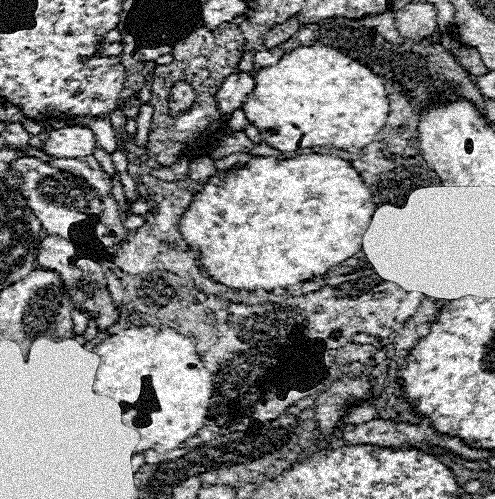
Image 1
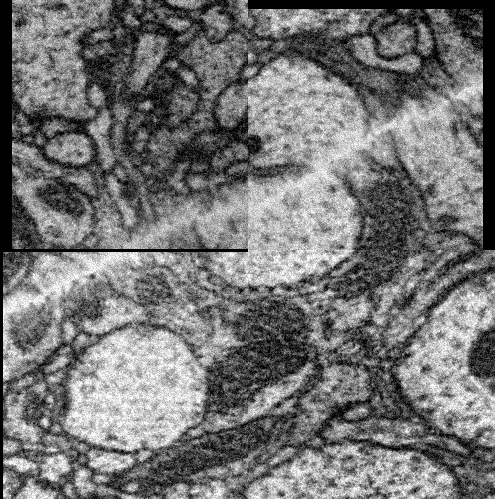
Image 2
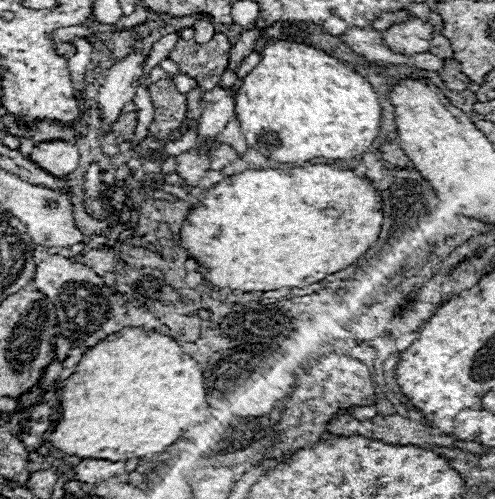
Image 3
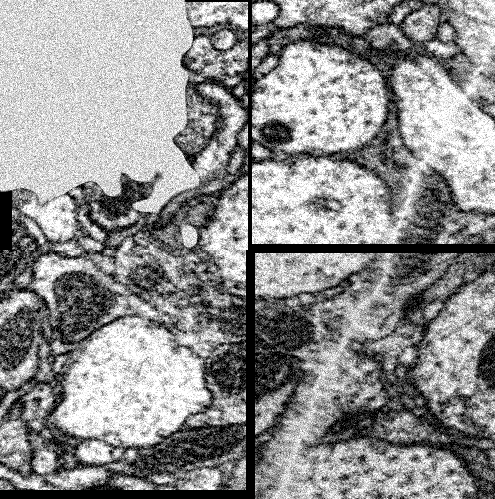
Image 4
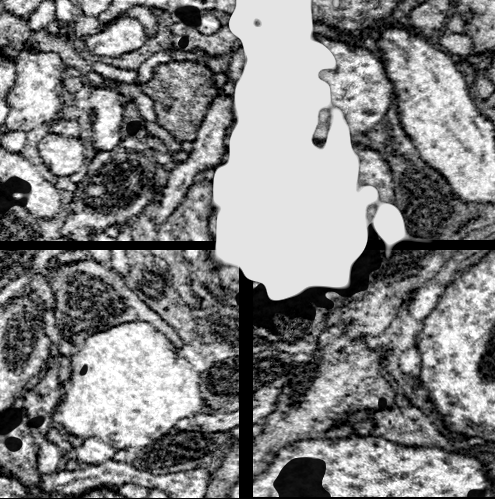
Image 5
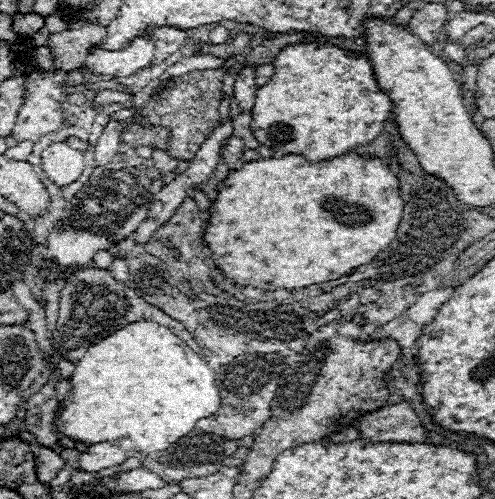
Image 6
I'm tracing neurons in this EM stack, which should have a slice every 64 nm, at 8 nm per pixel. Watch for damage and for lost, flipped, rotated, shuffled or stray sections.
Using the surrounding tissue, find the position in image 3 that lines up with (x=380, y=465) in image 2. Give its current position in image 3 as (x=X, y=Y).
(x=382, y=464)

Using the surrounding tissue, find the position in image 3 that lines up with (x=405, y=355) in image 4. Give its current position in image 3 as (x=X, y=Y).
(x=397, y=358)

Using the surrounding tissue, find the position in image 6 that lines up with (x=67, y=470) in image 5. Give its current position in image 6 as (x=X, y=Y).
(x=69, y=477)

